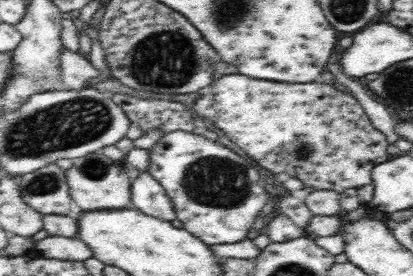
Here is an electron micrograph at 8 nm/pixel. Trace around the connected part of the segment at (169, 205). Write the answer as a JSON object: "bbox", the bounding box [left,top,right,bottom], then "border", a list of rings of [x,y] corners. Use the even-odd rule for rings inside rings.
{"bbox":[131,172,176,222],"border":[[[148,172],[132,180],[131,201],[135,209],[160,220],[171,222],[176,218],[172,199]]]}

